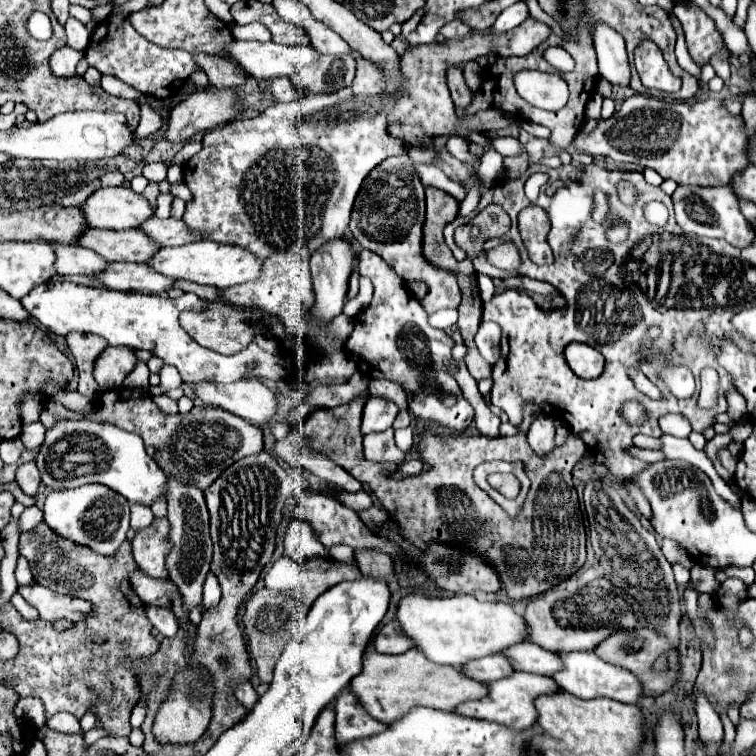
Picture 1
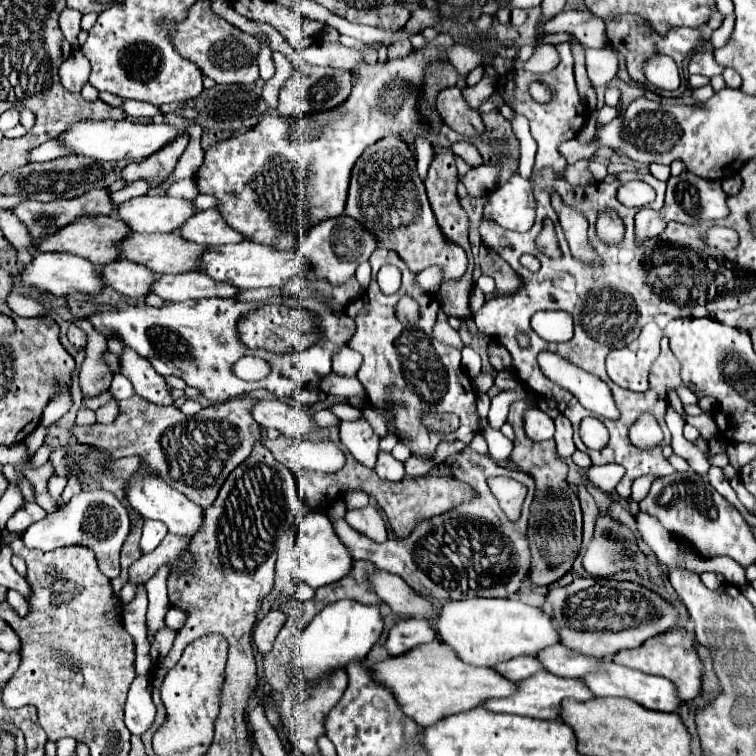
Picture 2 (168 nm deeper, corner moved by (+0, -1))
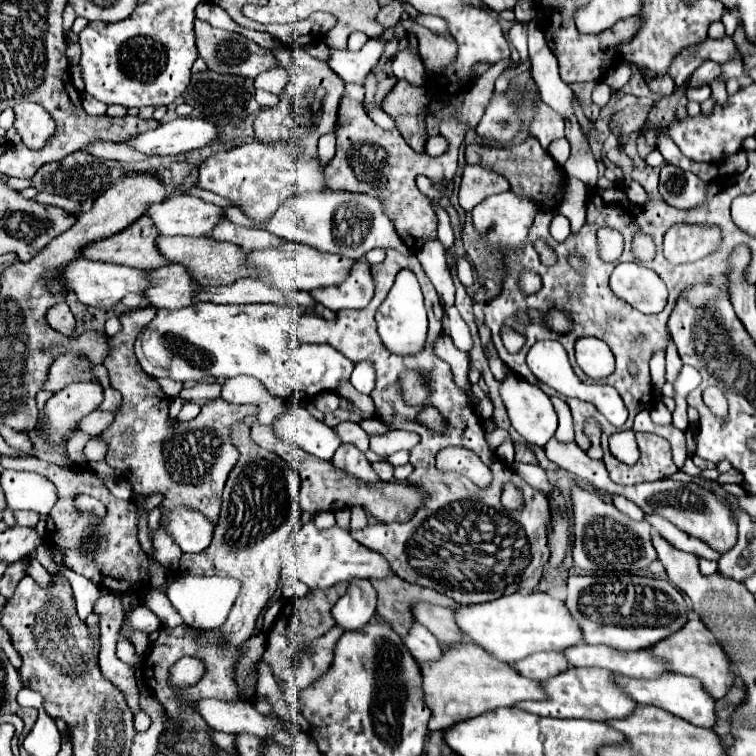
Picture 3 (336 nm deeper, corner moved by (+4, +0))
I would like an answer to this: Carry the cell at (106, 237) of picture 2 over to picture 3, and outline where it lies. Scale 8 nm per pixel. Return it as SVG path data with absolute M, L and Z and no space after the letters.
M140 217L122 233L84 247L82 255L92 261L106 261L140 269L158 269L162 265L170 265L170 261L164 261L164 255L156 249L158 235L160 233L156 225L152 225L152 219Z

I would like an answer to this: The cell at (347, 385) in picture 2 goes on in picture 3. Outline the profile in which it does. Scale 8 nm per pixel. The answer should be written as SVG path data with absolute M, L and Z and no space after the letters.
M370 361L356 363L354 373L352 373L352 385L360 393L370 393L374 389L374 381L376 381L376 371L372 369L372 363Z

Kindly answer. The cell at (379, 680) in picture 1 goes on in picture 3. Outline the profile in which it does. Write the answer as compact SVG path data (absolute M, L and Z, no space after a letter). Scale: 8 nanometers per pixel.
M460 643L448 647L438 661L430 661L422 665L422 689L426 695L426 705L432 711L428 729L438 731L460 721L478 717L486 711L494 711L498 707L514 707L520 701L542 701L548 697L540 689L540 681L522 677L508 663L496 661L488 657L484 649L472 643Z

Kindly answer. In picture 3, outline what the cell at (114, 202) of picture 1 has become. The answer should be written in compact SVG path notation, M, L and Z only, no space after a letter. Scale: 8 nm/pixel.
M172 195L164 203L148 209L160 235L208 237L216 221L224 219L224 209L192 195Z

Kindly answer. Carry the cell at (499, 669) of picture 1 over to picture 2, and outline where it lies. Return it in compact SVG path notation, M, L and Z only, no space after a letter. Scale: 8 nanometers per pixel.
M520 656L520 658L510 658L508 662L498 662L492 668L504 678L508 678L512 682L520 682L520 680L536 674L542 666L534 656Z

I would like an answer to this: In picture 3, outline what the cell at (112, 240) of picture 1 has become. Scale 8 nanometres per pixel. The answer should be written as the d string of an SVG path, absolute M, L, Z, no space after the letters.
M158 237L160 253L172 263L180 263L192 271L200 285L230 285L238 279L252 277L252 269L244 269L246 251L234 243L222 243L212 237Z

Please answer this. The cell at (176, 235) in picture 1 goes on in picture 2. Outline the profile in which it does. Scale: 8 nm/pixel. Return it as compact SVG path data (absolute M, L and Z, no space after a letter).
M216 210L196 212L192 218L188 218L188 222L184 222L184 226L180 226L180 230L176 230L176 234L202 246L218 246L246 240L240 232L230 228Z

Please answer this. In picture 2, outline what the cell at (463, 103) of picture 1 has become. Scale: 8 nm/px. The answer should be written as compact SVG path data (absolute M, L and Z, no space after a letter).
M452 86L452 88L444 88L438 94L436 100L436 108L438 114L442 116L442 120L456 132L464 134L464 136L480 136L484 130L482 118L476 110L472 110L464 96L462 96L462 88Z

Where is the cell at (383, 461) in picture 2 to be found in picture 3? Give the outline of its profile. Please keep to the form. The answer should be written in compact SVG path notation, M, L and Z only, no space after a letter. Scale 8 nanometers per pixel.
M378 461L378 463L372 463L372 469L378 473L378 477L382 481L392 481L392 473L394 473L394 467L388 463L388 461Z

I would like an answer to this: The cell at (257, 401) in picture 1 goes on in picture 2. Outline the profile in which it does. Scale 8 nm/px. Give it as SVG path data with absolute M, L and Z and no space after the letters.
M256 398L252 416L262 428L276 428L294 440L306 440L310 432L318 430L318 426L308 418L306 410L300 406L292 408L278 398Z

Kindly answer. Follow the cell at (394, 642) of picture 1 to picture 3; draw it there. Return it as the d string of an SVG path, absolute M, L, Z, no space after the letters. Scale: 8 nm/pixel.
M420 623L412 625L410 633L404 637L404 643L406 643L406 647L410 649L410 653L414 655L414 659L418 663L432 661L432 659L440 657L440 653L442 653L442 649L438 649L436 637Z

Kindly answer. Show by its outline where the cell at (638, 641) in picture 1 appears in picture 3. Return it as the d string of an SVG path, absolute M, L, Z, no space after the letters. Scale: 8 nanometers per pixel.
M700 619L688 621L684 625L684 629L680 629L678 633L674 633L668 639L656 643L652 647L652 653L660 655L660 657L666 657L670 661L672 671L700 679L704 683L706 691L714 699L722 699L728 693L728 689L734 685L734 673L732 673L732 665L728 661L728 655L724 653L718 639L710 633L710 629Z

